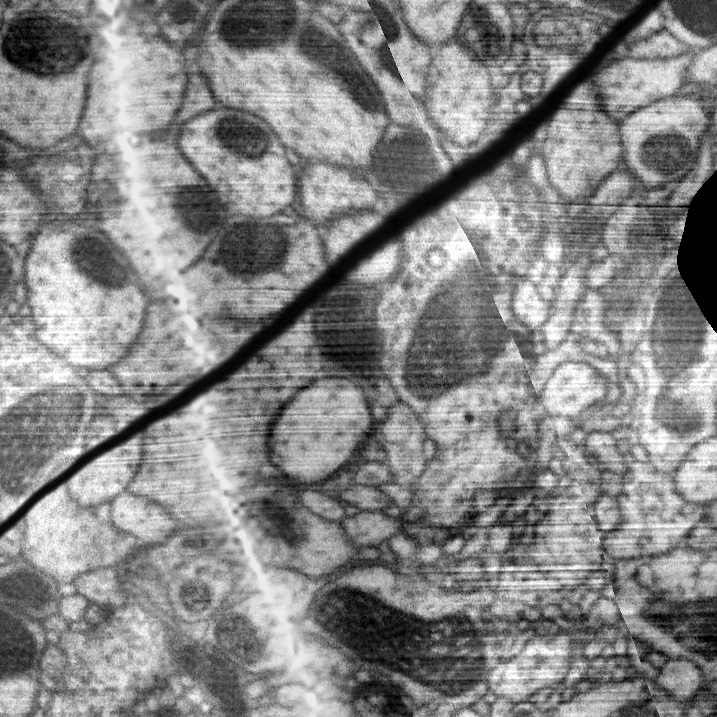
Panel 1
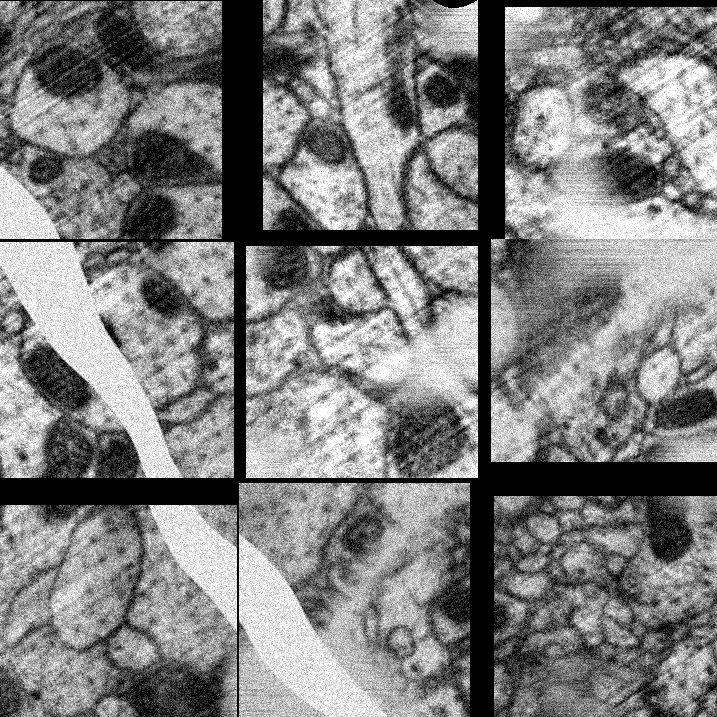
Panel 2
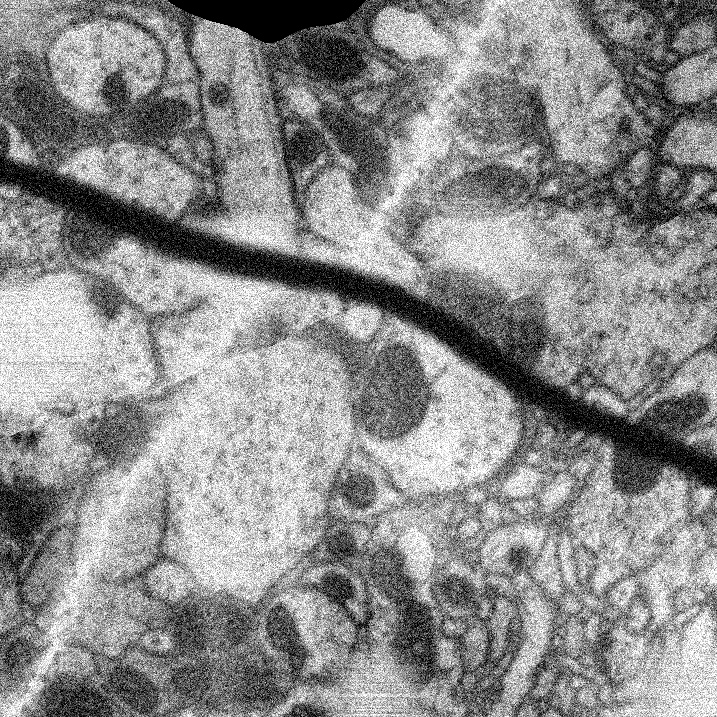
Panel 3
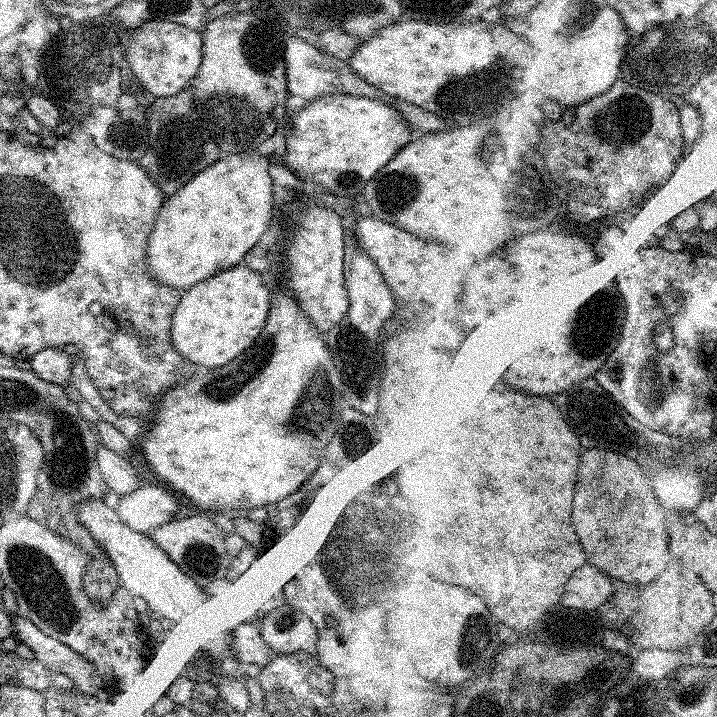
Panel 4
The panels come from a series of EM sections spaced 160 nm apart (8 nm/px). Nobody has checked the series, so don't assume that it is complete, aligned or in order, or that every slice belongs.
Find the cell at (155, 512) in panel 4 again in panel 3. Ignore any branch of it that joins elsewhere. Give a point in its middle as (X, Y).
(522, 481)

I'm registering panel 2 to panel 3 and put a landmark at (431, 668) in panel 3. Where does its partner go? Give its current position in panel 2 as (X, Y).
(433, 689)

